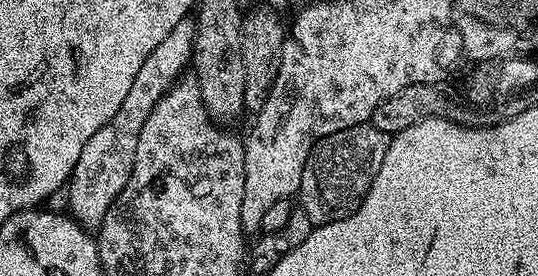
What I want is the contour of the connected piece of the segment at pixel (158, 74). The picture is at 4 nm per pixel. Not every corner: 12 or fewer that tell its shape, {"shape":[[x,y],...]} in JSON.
{"shape":[[194,20],[141,63],[81,147],[66,208],[98,227],[129,183],[141,127],[192,64]]}

